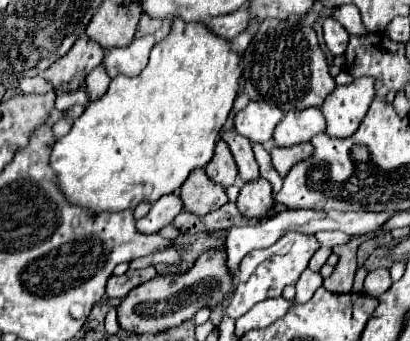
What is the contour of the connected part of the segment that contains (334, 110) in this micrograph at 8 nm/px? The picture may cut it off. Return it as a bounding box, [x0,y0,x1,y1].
[321,77,375,137]

